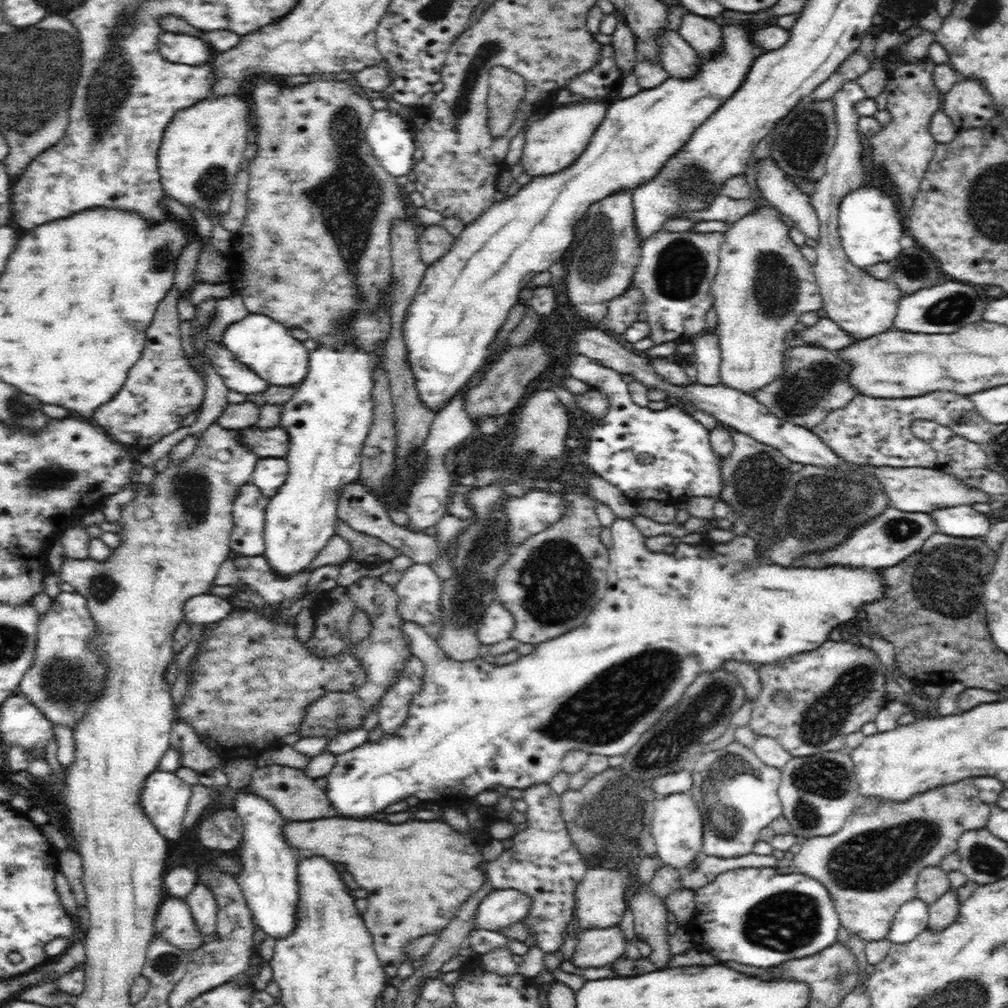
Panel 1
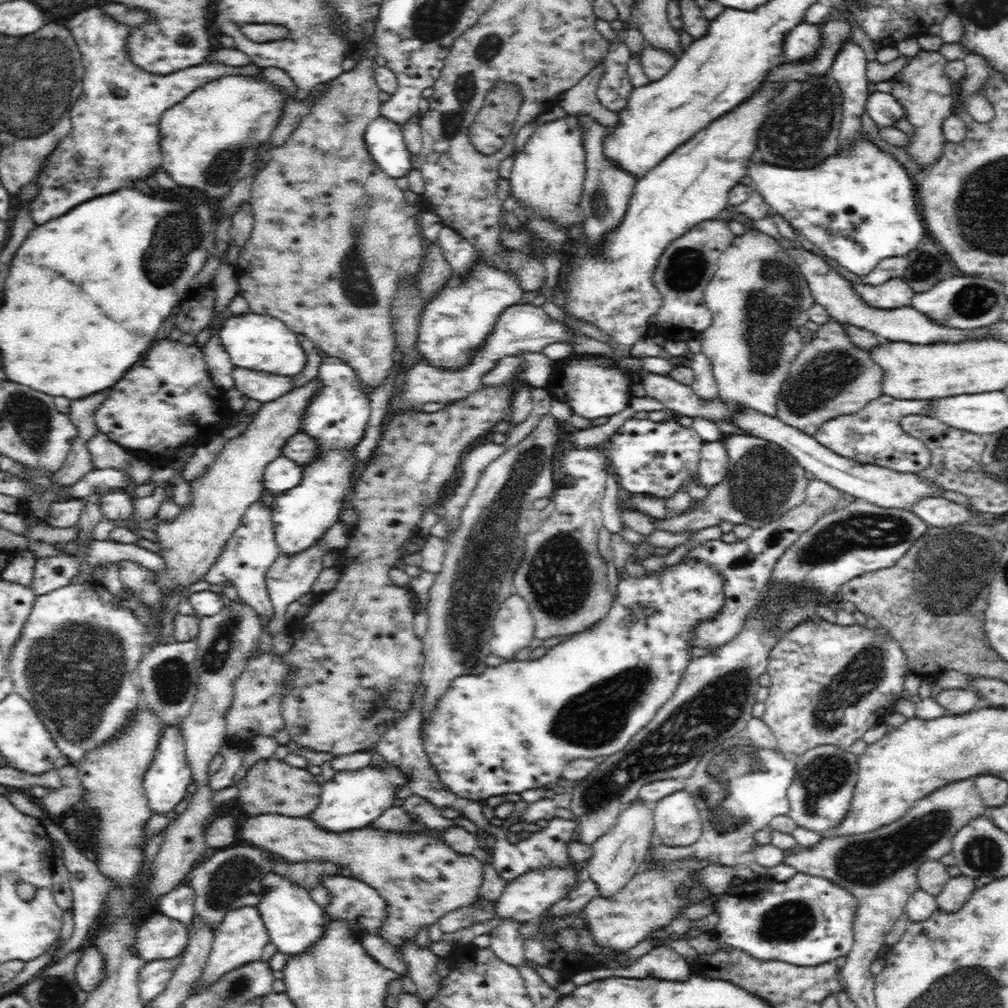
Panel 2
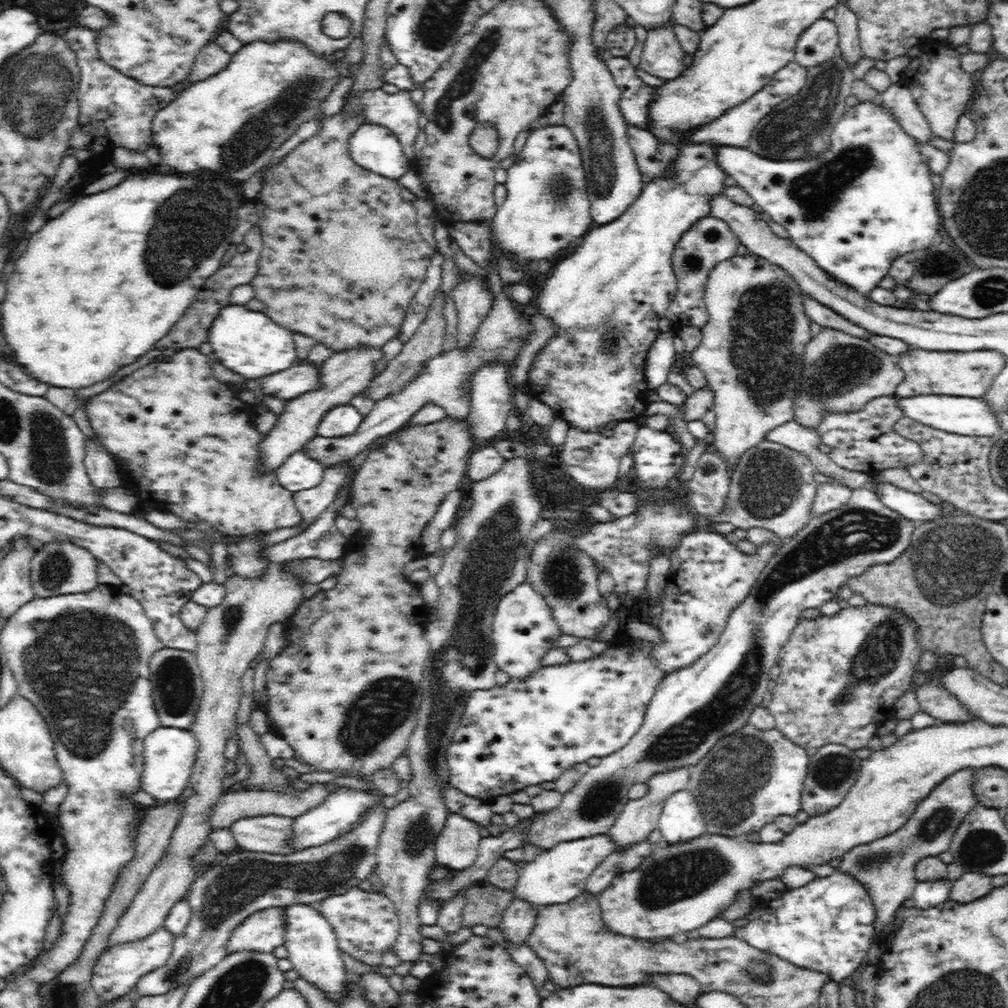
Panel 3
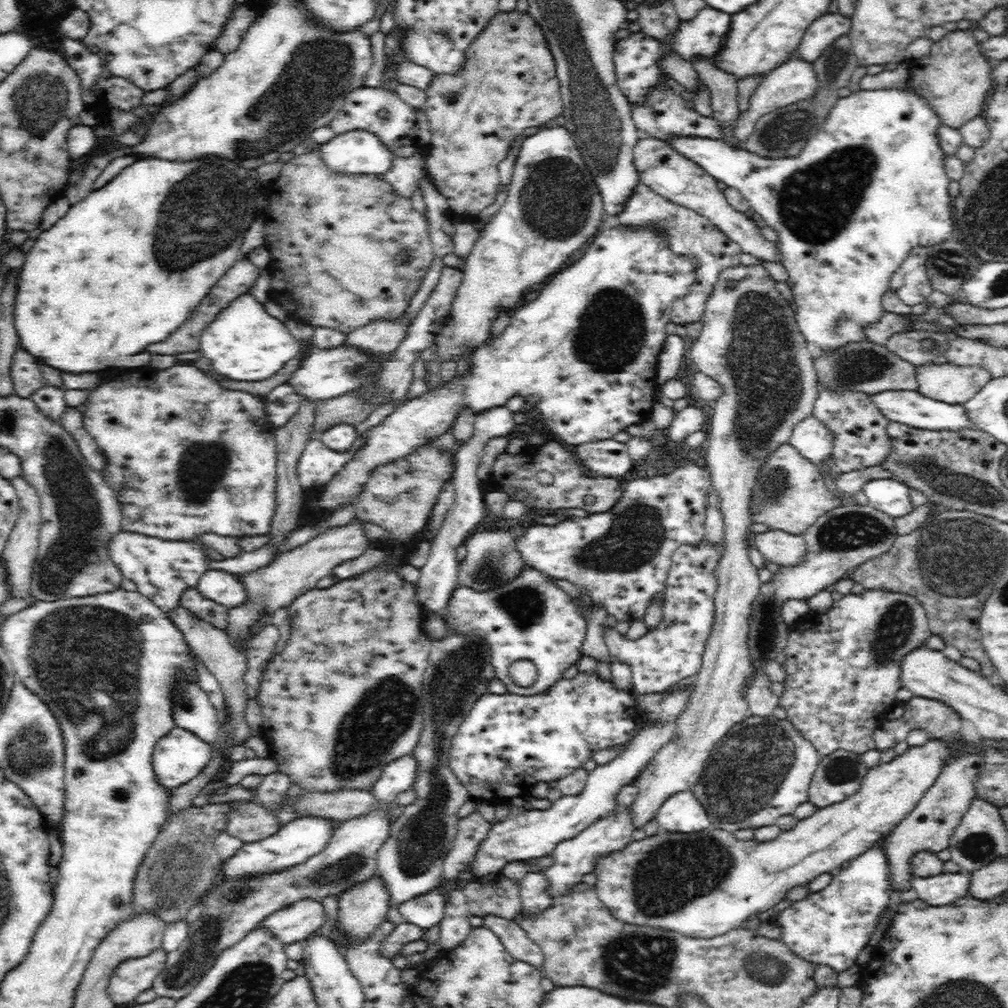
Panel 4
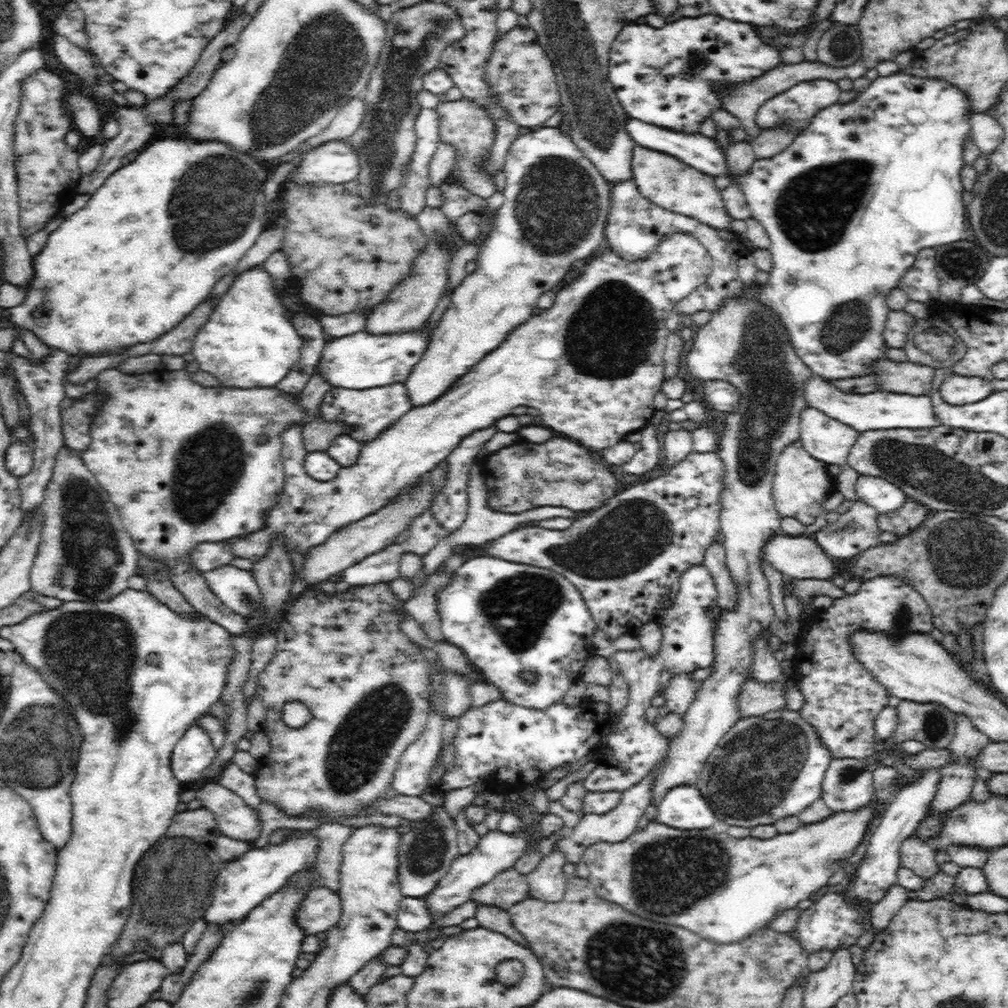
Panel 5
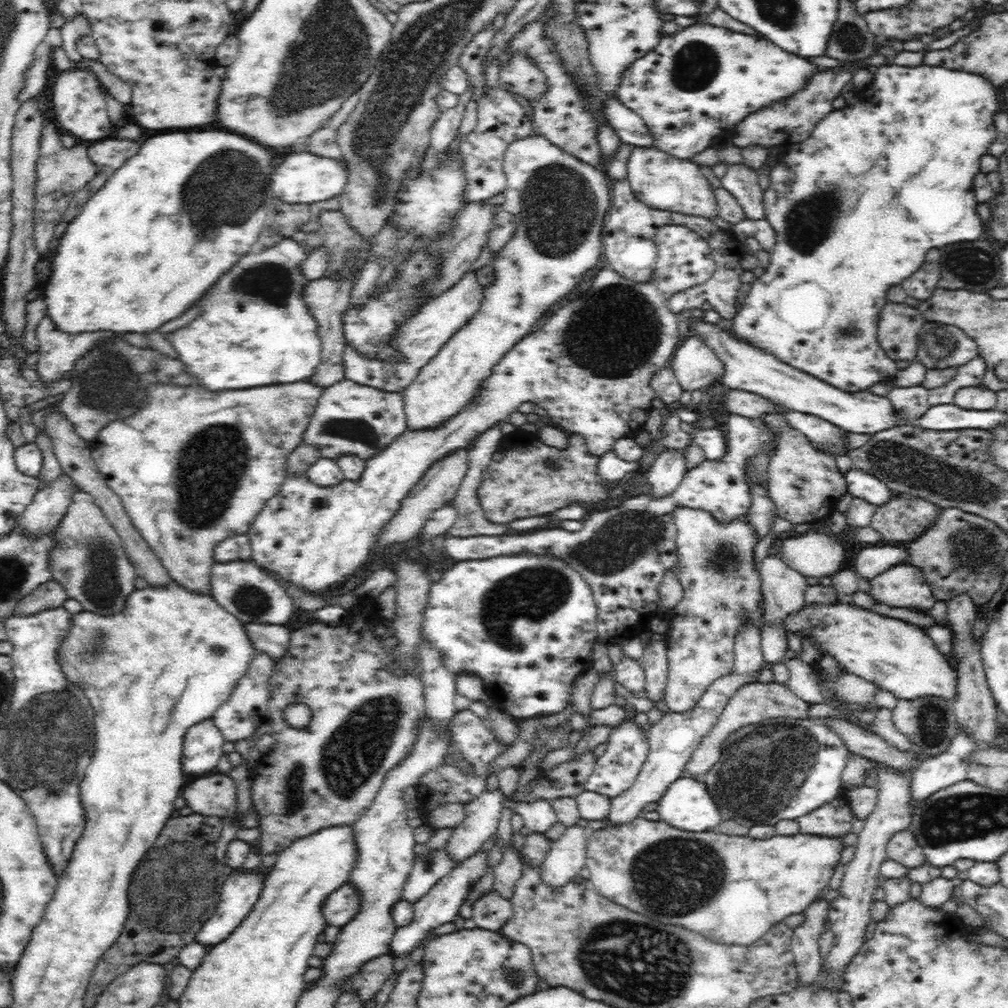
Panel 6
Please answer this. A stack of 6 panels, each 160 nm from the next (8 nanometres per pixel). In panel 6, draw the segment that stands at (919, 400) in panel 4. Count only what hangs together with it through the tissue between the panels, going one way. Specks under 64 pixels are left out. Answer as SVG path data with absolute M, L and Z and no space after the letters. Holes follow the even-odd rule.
M698 321L689 324L689 335L698 335L706 341L708 348L714 349L722 361L725 374L719 382L730 389L743 390L759 394L781 405L786 410L812 414L856 434L874 434L898 424L898 415L894 413L892 401L887 396L872 393L869 390L849 393L836 388L826 381L812 377L810 374L793 368L748 342L740 342L731 336L730 330L724 330L714 323Z

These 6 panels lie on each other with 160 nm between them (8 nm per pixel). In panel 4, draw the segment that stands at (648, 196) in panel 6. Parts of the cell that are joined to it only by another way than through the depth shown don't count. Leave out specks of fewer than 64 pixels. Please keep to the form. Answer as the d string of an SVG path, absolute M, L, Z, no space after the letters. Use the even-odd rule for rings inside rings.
M645 136L632 148L633 164L638 170L639 182L650 187L656 194L687 209L700 213L712 222L723 234L740 245L741 251L752 254L759 260L780 263L778 245L769 242L761 234L761 223L751 213L734 209L718 188L718 181L706 173L698 164L679 154L670 143Z

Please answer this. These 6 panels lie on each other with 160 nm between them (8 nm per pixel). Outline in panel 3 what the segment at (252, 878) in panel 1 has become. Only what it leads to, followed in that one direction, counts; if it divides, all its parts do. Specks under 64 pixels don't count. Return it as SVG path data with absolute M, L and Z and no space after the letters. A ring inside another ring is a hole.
M294 903L281 908L285 914L285 942L288 959L293 964L293 969L302 978L322 989L328 999L337 1004L347 995L347 984L350 974L346 973L342 950L338 946L334 929L326 917L317 909L316 905Z

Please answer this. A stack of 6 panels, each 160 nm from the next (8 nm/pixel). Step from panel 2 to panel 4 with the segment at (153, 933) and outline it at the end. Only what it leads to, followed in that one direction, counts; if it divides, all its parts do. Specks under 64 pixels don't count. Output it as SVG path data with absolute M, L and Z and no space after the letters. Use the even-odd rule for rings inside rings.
M160 948L146 956L121 962L109 978L109 997L116 1005L133 1001L140 992L151 988L158 974L164 970L166 959L166 951Z

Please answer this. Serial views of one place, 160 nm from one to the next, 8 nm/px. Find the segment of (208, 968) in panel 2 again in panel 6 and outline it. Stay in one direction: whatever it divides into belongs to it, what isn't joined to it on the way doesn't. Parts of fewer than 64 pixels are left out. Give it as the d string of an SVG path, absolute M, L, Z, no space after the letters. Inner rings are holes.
M348 882L329 894L321 904L327 926L344 926L360 910L357 890Z

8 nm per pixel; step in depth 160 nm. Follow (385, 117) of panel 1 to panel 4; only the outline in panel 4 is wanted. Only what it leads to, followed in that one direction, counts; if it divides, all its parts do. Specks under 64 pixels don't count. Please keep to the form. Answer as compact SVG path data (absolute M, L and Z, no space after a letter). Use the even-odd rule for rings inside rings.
M354 130L318 146L323 162L336 173L380 174L390 170L395 155L376 134Z

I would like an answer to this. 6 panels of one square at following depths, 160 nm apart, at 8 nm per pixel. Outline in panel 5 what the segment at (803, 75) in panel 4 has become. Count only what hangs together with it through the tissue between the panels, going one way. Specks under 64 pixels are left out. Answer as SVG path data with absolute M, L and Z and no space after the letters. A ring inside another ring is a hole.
M814 79L797 82L781 94L767 100L756 114L756 125L761 130L770 130L779 126L779 129L789 130L791 133L802 133L820 110L838 103L840 93L836 81Z

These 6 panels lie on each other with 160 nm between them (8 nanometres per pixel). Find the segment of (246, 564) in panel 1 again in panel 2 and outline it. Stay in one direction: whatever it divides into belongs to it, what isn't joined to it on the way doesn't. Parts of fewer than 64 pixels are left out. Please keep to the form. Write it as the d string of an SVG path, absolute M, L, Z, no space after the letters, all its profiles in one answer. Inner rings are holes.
M338 521L326 531L326 534L315 545L298 552L298 554L281 554L273 560L266 571L266 587L275 613L274 618L267 624L267 631L271 638L286 628L287 607L297 601L300 596L312 592L312 585L323 569L322 558L324 555L333 548L342 550L349 542L349 530Z

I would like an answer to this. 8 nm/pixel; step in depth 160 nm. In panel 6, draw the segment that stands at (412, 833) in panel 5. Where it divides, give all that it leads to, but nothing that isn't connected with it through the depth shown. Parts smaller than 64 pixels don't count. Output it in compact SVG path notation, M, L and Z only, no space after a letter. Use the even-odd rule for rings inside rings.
M446 847L436 850L427 849L420 852L415 857L409 877L405 880L402 899L411 903L418 902L456 866L456 863L451 860L449 850Z

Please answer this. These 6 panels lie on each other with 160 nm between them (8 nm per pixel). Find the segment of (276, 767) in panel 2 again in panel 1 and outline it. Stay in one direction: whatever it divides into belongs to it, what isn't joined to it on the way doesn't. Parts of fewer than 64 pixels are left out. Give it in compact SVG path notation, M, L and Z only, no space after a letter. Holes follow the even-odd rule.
M268 765L257 767L252 773L250 784L242 789L256 793L256 796L266 799L272 803L276 810L288 821L310 821L320 818L338 817L334 807L330 805L326 791L320 789L314 783L315 779L310 778L300 769L285 765Z

